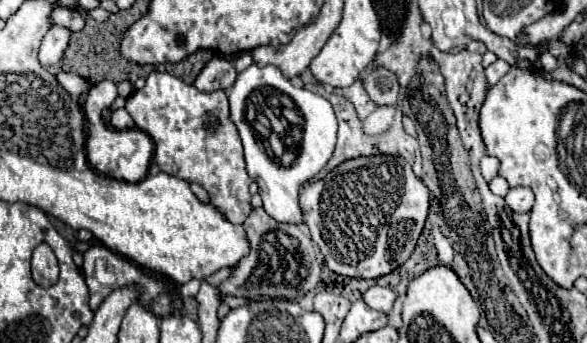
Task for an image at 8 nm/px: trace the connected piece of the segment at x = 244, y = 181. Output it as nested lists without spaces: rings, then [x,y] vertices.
[[[151,71],[145,87],[127,97],[125,109],[133,117],[137,129],[145,131],[153,139],[155,161],[163,173],[185,179],[187,183],[199,183],[209,193],[211,205],[219,209],[219,213],[227,221],[241,225],[247,219],[251,211],[251,193],[249,193],[251,179],[245,171],[245,157],[243,157],[241,139],[237,135],[237,127],[233,127],[233,121],[229,119],[229,101],[225,91],[219,89],[213,93],[203,93],[169,73]]]

